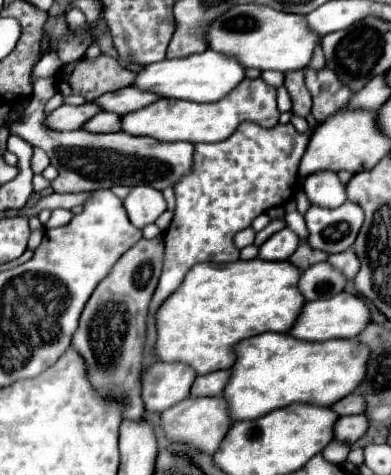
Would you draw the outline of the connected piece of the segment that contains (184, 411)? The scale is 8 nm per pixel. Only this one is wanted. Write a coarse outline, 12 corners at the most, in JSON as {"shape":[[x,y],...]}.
{"shape":[[221,396],[161,412],[167,440],[213,454],[233,420]]}

